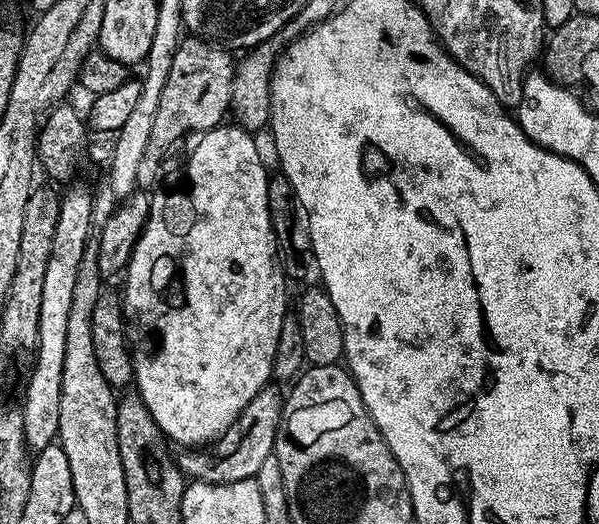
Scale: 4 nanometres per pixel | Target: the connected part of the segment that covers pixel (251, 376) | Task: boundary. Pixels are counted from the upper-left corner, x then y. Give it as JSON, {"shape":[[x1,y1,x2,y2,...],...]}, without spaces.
{"shape":[[222,125,213,127,200,136,201,139,193,147,189,155,189,164,185,167,185,187,170,193,166,199,153,199,147,206,147,218,137,246,142,254,149,251,153,255,167,253,168,257,179,268,179,277,185,282,185,300,181,307,174,306,167,312,164,322,159,328,161,344,157,352,150,359,137,359,133,368,133,379,135,380,136,394,140,395,142,401,147,405,151,417,157,423,161,434,166,440,182,443,185,449,200,449,213,442,224,434,225,430,247,409,251,397,259,393,270,382,273,373,273,362,275,361,275,345,279,345,279,329,283,325,287,308,285,308,285,283,287,276,281,270,281,260,277,257,277,238,271,225,269,216,269,202,267,201,267,189,271,178,270,172,265,172,265,163,261,160,261,151,257,148,254,136,240,125]]}

